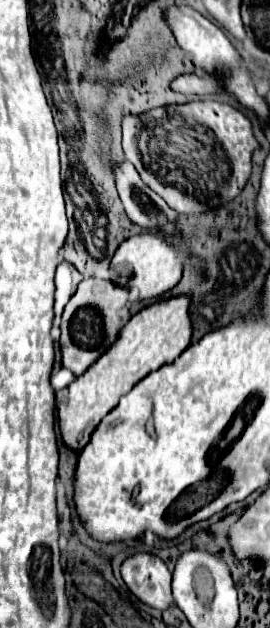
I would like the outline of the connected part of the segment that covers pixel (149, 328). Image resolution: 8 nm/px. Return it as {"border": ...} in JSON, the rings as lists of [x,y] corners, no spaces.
{"border":[[[187,296],[163,300],[143,308],[123,326],[119,338],[107,348],[107,352],[103,352],[103,356],[97,358],[97,362],[91,364],[91,368],[81,378],[75,378],[63,390],[57,390],[55,404],[63,444],[87,444],[101,418],[117,406],[123,394],[127,394],[149,372],[173,362],[189,346],[191,322],[187,308]]]}

